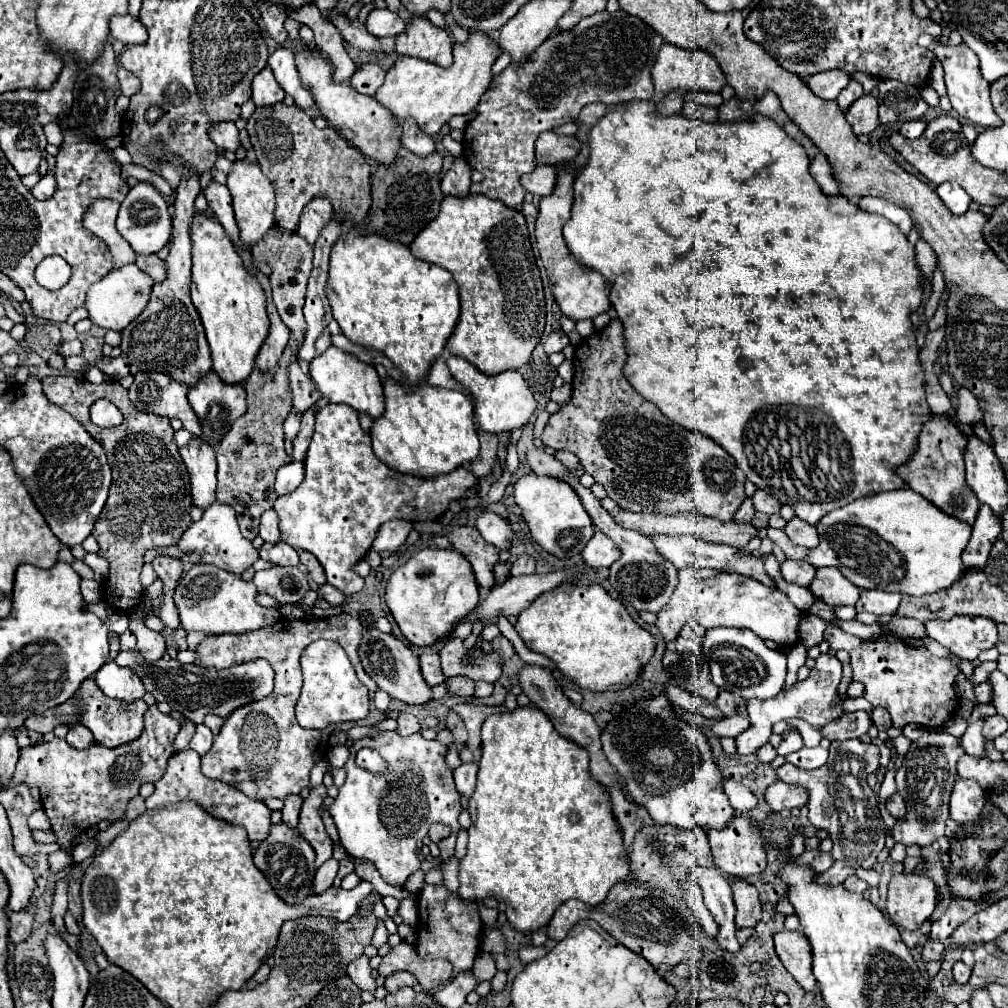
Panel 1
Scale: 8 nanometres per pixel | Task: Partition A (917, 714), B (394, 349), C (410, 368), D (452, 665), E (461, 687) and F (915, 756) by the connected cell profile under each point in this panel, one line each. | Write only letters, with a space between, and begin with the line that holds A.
A
B C
D
E
F

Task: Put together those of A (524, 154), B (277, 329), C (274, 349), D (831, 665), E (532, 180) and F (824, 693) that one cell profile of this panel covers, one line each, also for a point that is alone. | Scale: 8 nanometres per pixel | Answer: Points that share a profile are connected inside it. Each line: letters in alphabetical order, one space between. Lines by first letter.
A
B C
D F
E

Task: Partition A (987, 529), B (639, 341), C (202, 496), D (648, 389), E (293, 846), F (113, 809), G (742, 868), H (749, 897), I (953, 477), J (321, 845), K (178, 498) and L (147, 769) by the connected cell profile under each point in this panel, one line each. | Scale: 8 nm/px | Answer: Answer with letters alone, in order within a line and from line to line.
A
B D
C
E
F L
G
H
I
J
K

